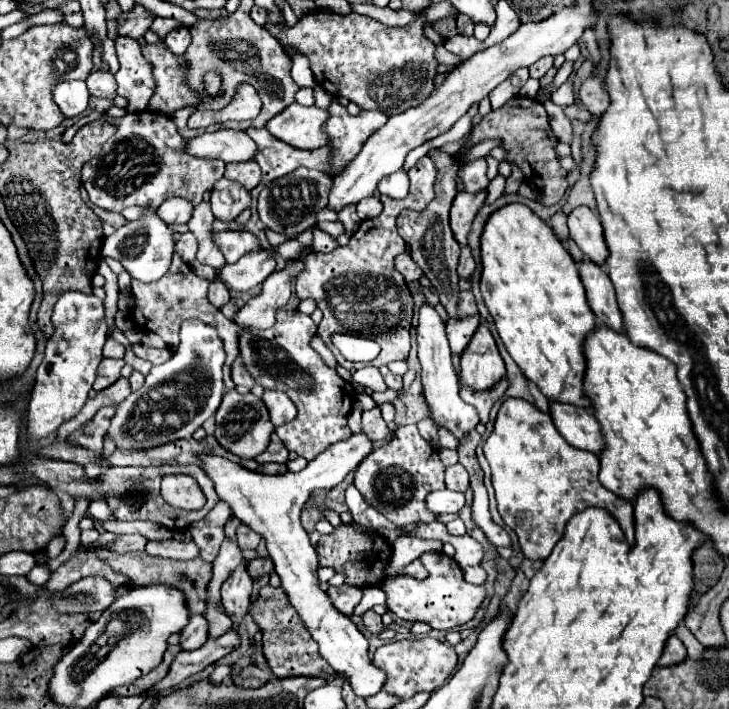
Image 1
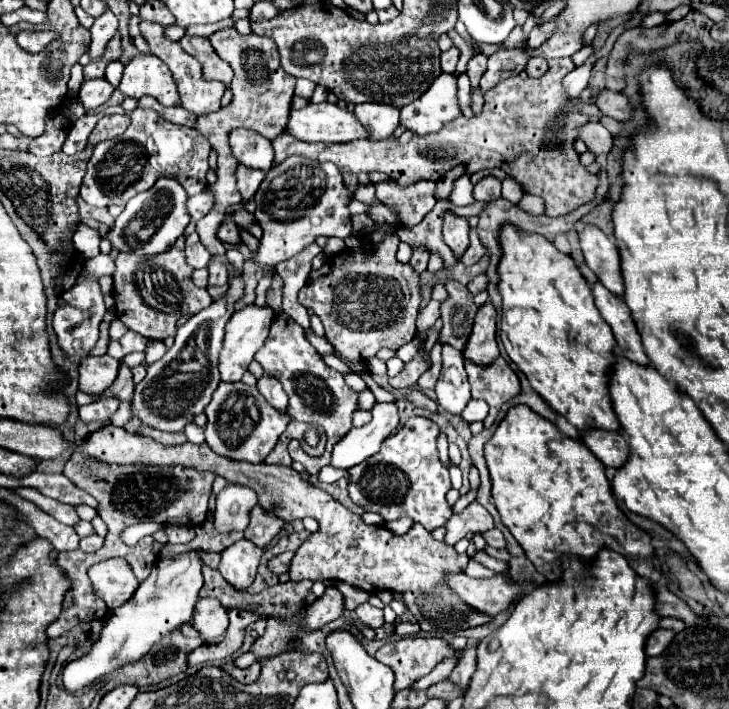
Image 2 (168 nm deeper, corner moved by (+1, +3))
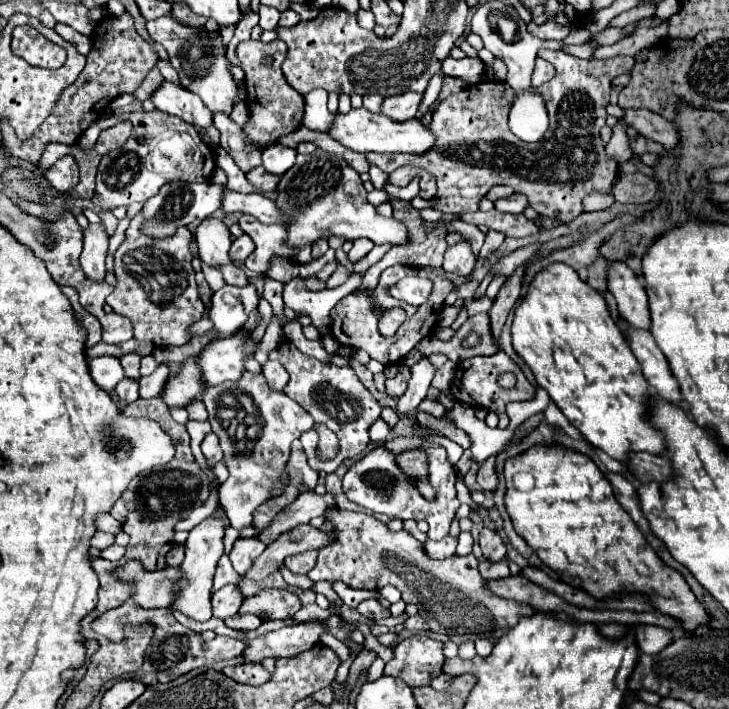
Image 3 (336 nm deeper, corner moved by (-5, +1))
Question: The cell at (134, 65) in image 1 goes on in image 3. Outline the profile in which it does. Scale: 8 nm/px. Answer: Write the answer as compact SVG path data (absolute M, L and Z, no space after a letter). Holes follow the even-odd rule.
M164 80L150 96L150 102L166 114L174 114L190 124L196 126L210 126L212 124L212 112L200 102L196 94L182 88L180 84Z

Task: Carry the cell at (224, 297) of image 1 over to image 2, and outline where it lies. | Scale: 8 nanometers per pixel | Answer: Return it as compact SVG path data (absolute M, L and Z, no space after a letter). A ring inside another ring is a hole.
M210 260L208 274L210 274L210 286L228 284L228 264L224 264L220 260Z

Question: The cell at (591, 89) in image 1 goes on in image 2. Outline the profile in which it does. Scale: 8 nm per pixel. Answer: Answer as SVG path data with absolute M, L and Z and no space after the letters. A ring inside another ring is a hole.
M600 92L596 98L596 106L600 108L602 114L618 120L618 122L628 122L632 118L632 110L634 106L630 104L630 100L620 92Z

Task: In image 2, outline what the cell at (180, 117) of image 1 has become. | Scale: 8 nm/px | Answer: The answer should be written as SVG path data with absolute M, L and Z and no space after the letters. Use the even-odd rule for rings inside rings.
M230 28L230 30L214 32L208 40L214 46L216 54L224 62L228 62L234 70L234 80L232 80L234 98L226 108L222 108L214 114L208 114L208 116L200 116L196 122L196 130L200 130L210 140L212 148L218 152L218 170L216 170L218 180L212 186L214 192L218 192L218 208L214 208L214 212L210 212L208 216L204 216L202 220L196 222L196 232L212 256L224 256L224 244L216 238L216 232L222 224L226 208L230 204L242 202L242 196L236 188L236 168L240 162L236 160L236 156L230 150L228 134L234 128L250 128L268 140L274 140L276 136L280 136L284 132L288 116L290 116L296 80L292 76L286 76L286 72L282 72L278 52L274 48L274 40L270 40L270 38L262 38L256 34L242 36L242 34L238 34L238 30Z

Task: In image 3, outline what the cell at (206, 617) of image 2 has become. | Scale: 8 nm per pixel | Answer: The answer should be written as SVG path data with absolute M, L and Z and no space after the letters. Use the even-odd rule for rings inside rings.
M228 584L228 586L220 588L218 592L212 594L212 616L220 618L220 620L232 618L238 612L242 600L244 600L244 596L236 584Z

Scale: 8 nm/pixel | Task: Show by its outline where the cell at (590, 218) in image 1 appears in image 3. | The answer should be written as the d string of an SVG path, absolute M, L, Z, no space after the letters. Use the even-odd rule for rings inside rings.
M614 260L608 264L606 284L618 302L620 316L624 316L624 320L628 320L632 326L648 328L650 326L648 298L640 278L624 262Z

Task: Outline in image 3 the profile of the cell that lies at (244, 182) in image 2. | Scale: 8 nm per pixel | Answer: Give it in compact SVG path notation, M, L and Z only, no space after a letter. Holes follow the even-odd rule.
M262 166L252 168L252 170L246 174L246 178L248 178L248 182L250 182L254 188L258 188L258 190L262 190L262 192L270 192L270 190L274 190L276 184L278 184L278 180L280 180L278 176L268 174Z

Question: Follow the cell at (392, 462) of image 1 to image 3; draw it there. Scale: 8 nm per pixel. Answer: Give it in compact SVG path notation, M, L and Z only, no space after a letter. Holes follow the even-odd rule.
M382 444L372 448L370 452L366 452L364 458L356 460L348 468L348 472L346 472L344 480L342 480L342 486L344 486L346 496L352 502L364 506L370 512L382 512L382 514L388 514L388 516L394 516L394 518L400 518L400 520L408 520L408 518L426 520L428 526L430 526L428 528L428 538L430 540L442 540L450 532L450 522L452 522L456 510L460 508L460 502L456 498L456 488L454 488L456 470L448 462L446 450L442 446L430 444L430 446L424 446L422 450L428 456L428 482L436 490L436 496L432 500L426 500L420 494L418 484L416 484L418 480L408 476L402 470L402 466L396 462L398 454L390 452Z

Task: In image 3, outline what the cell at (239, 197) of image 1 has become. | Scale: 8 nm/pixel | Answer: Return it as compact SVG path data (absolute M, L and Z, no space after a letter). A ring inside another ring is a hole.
M240 236L232 242L232 248L230 248L230 258L234 262L242 262L246 260L250 254L252 254L254 246L252 246L252 240L248 236Z

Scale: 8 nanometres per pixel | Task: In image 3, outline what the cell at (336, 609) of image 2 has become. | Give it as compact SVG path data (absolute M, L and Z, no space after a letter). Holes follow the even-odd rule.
M324 620L300 622L294 626L284 626L276 632L268 632L246 646L244 650L246 662L260 662L266 656L270 658L298 656L300 652L310 650L314 644L318 644L324 632L326 632Z

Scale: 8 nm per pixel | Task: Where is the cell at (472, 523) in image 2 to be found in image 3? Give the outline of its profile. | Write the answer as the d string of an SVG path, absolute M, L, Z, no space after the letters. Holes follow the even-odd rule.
M446 536L446 538L442 538L442 540L438 540L438 542L432 542L432 540L426 540L424 542L424 550L428 552L428 556L432 556L432 558L448 558L448 556L452 556L454 552L456 552L456 544L458 544L458 538L454 538L454 536Z

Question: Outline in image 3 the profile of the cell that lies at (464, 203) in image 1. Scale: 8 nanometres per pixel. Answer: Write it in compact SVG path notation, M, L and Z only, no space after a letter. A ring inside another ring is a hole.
M462 240L462 242L448 246L448 250L444 254L442 268L448 270L448 272L454 272L458 276L468 276L474 268L474 262L476 262L476 258L474 258L470 242Z

